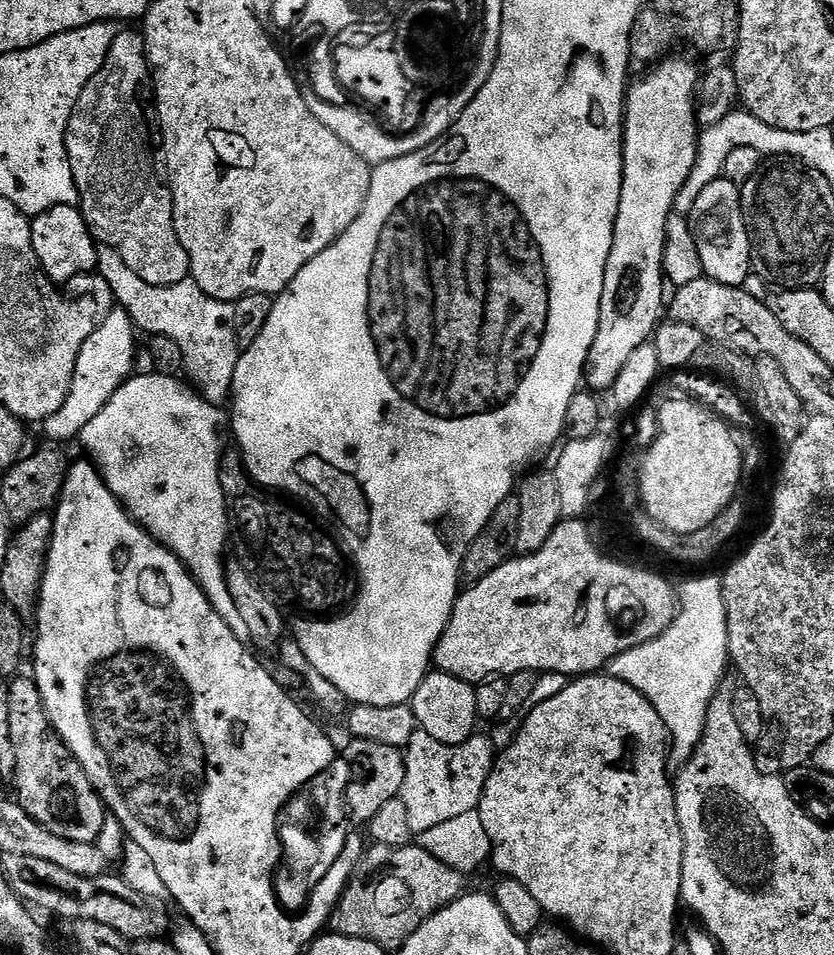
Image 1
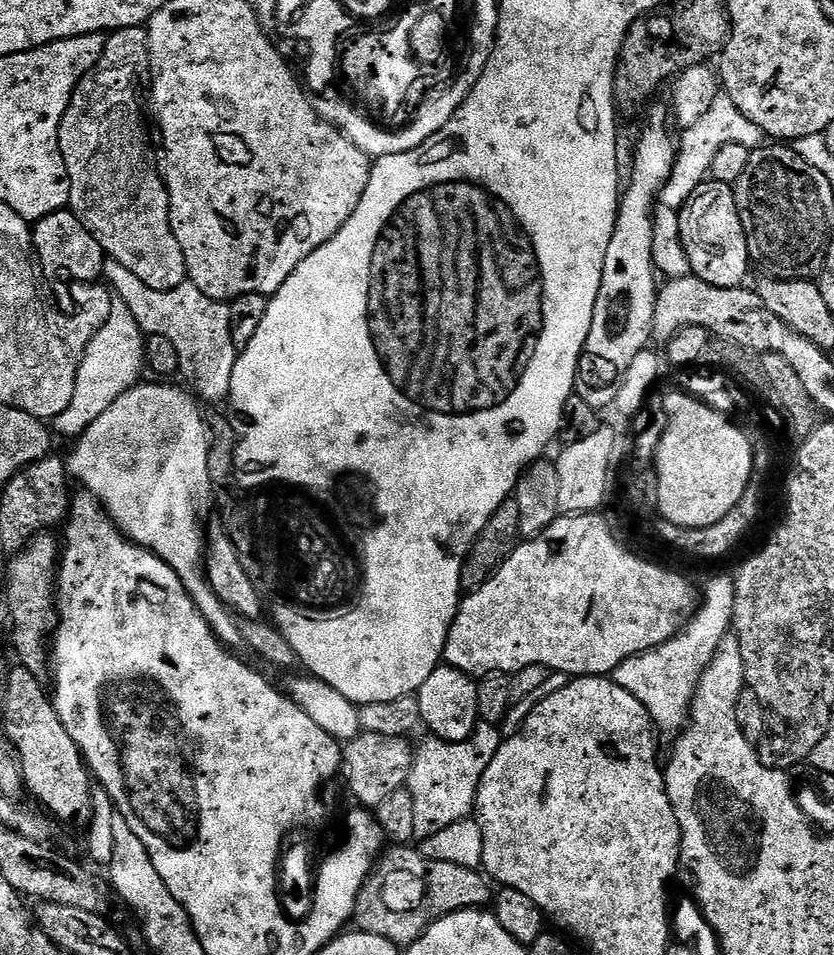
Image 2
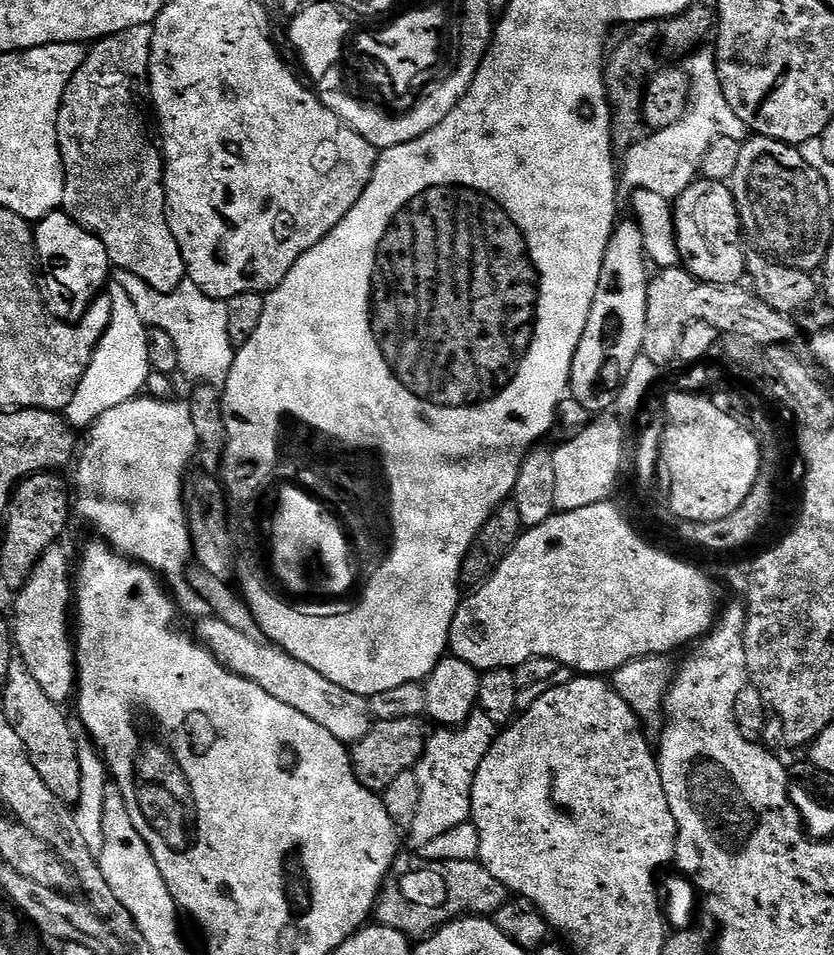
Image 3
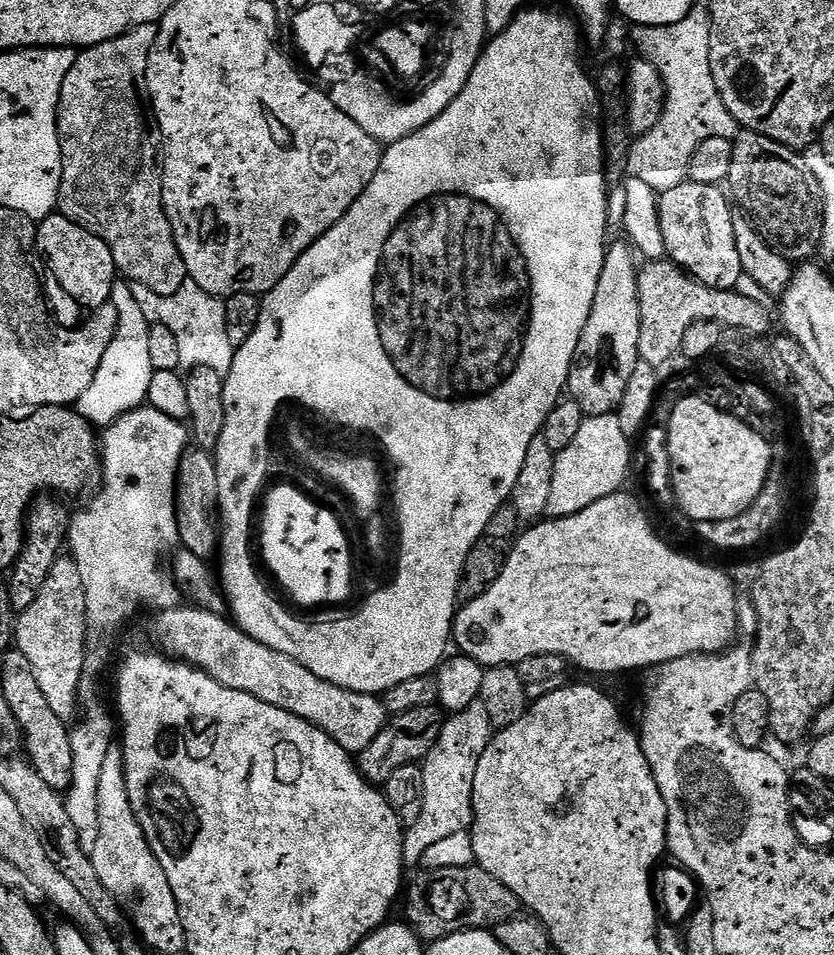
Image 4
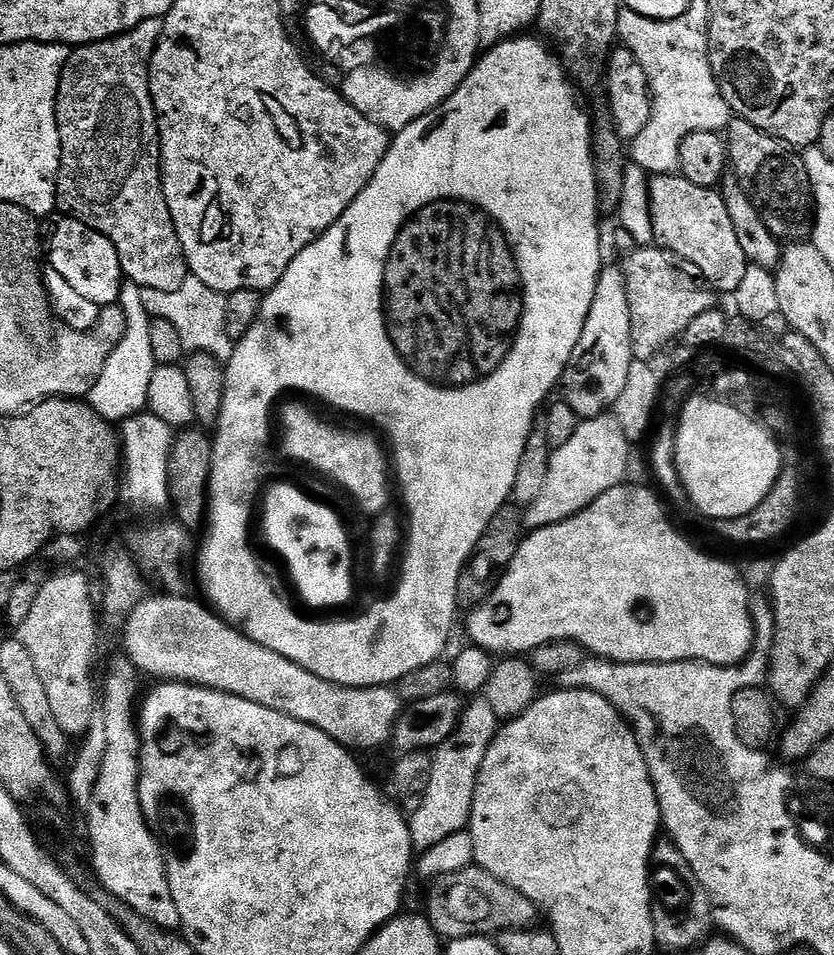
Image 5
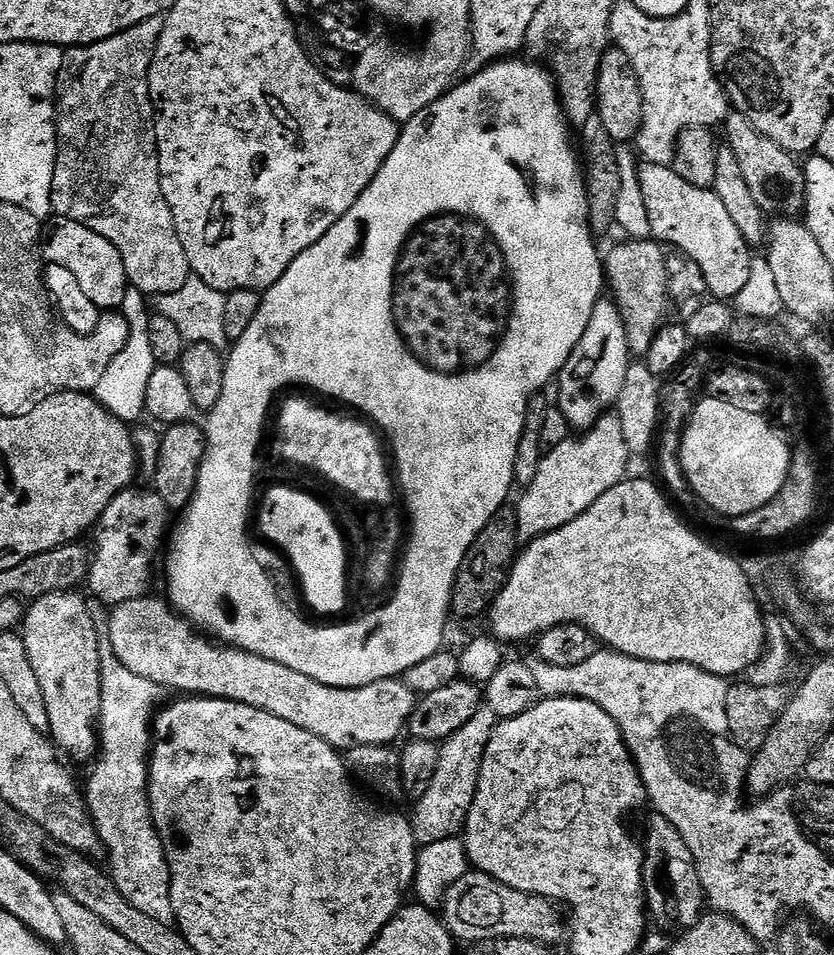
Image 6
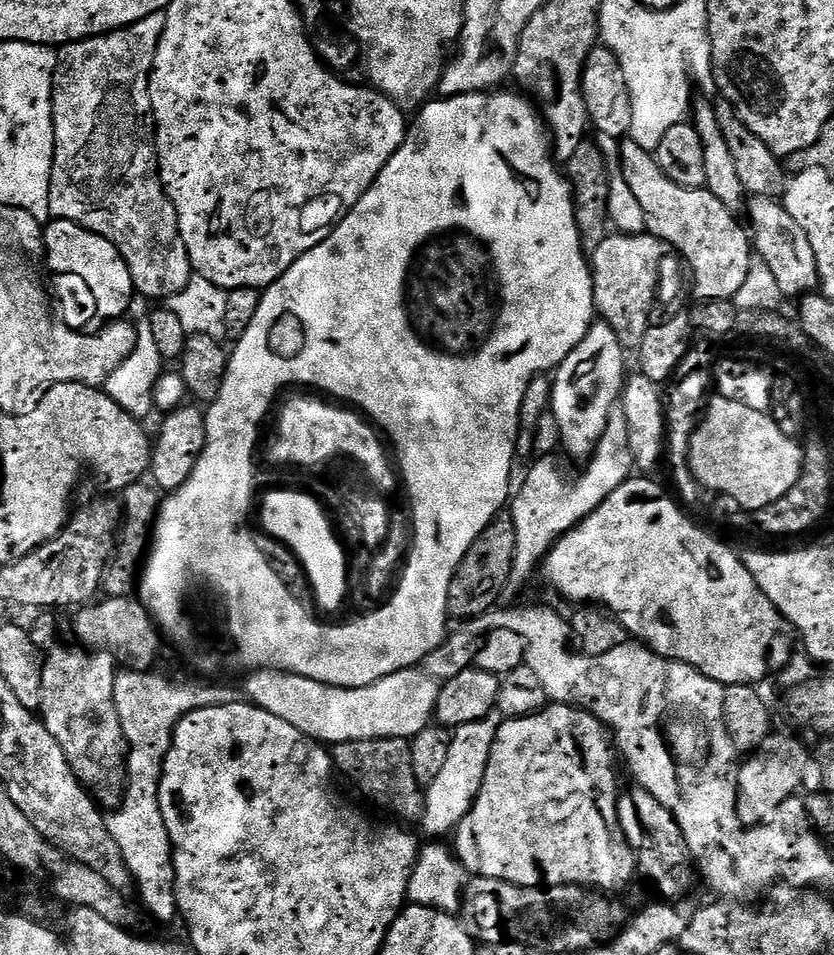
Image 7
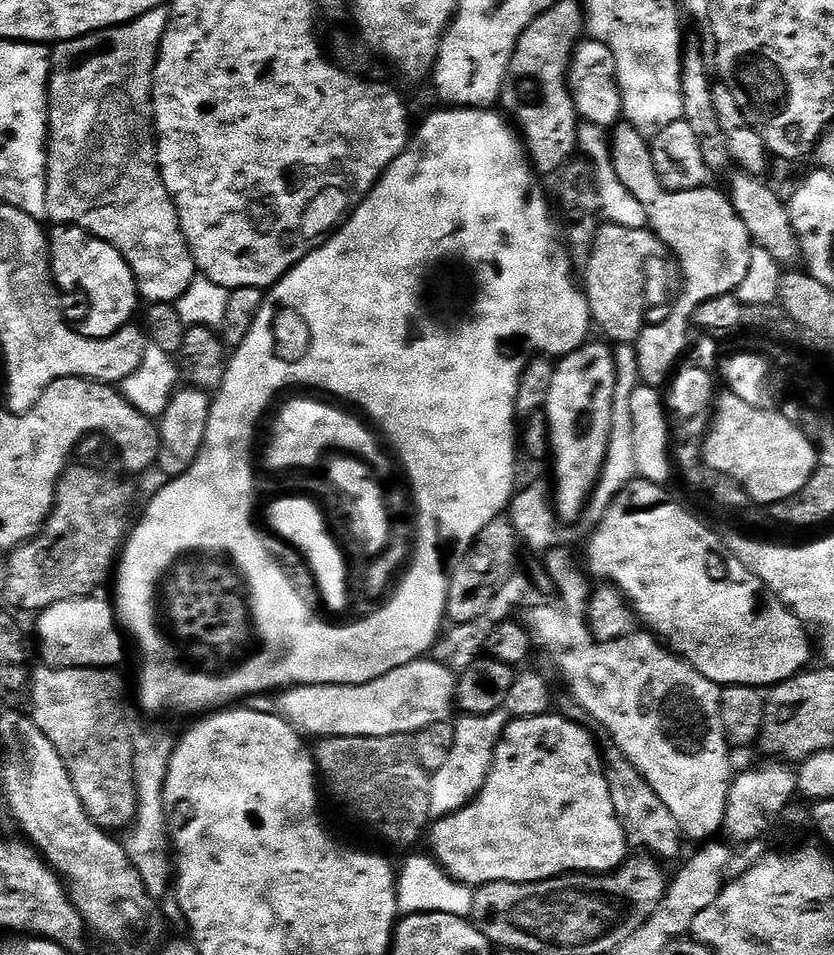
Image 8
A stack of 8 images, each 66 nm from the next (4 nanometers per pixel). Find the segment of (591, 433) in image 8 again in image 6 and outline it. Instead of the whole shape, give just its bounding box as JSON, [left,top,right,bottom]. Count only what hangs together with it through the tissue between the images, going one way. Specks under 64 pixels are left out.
[558,298,630,430]

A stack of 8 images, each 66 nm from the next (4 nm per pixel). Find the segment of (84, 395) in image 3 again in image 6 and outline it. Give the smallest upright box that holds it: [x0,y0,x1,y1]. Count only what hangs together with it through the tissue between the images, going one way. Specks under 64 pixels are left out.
[94,287,158,424]

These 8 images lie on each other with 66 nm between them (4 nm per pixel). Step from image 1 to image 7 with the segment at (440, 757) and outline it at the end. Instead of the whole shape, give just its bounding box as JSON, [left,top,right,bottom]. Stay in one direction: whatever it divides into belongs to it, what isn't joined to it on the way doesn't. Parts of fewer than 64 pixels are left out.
[419,712,502,838]

